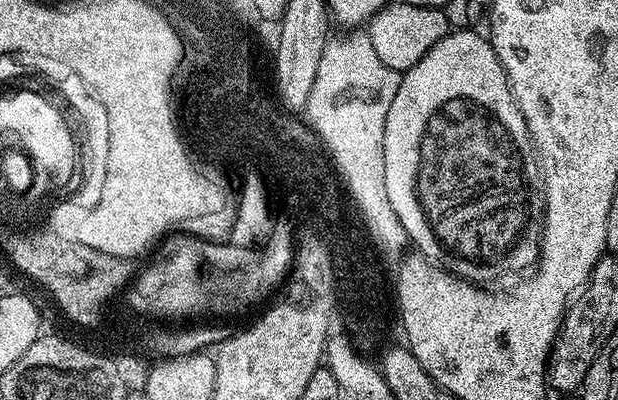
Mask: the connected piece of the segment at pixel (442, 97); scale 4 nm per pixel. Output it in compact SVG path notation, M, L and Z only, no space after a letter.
M451 29L441 41L417 61L408 71L402 72L397 97L393 97L393 105L389 105L389 117L385 117L385 190L389 193L389 201L393 210L397 212L397 221L405 229L408 240L414 250L434 261L452 275L468 280L476 285L486 284L491 271L523 271L534 268L538 262L539 248L543 239L543 217L545 214L545 200L543 198L543 184L539 169L539 156L535 154L535 142L527 128L525 117L515 100L515 94L507 80L505 69L491 47L490 38L486 34L478 35L475 29Z

